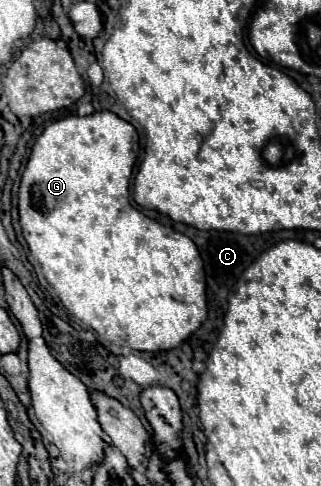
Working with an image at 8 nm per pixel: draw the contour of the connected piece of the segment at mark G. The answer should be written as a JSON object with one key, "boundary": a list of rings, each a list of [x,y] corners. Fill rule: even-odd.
{"boundary":[[[99,111],[91,113],[85,117],[65,117],[55,123],[45,127],[45,131],[39,135],[35,141],[27,167],[21,177],[21,195],[17,201],[19,209],[19,223],[21,223],[21,233],[29,245],[31,255],[41,263],[41,271],[47,279],[47,283],[57,291],[57,295],[63,303],[63,307],[69,311],[71,319],[82,327],[93,329],[99,336],[98,341],[115,355],[128,355],[137,352],[163,352],[179,347],[185,339],[195,332],[197,327],[205,321],[207,317],[207,303],[205,303],[205,273],[203,273],[203,261],[201,255],[195,247],[195,243],[183,235],[177,233],[171,227],[165,227],[157,223],[155,219],[149,219],[141,211],[137,211],[129,203],[129,179],[133,173],[135,159],[139,155],[139,135],[135,127],[123,119],[119,119],[115,113],[109,111]]]}

